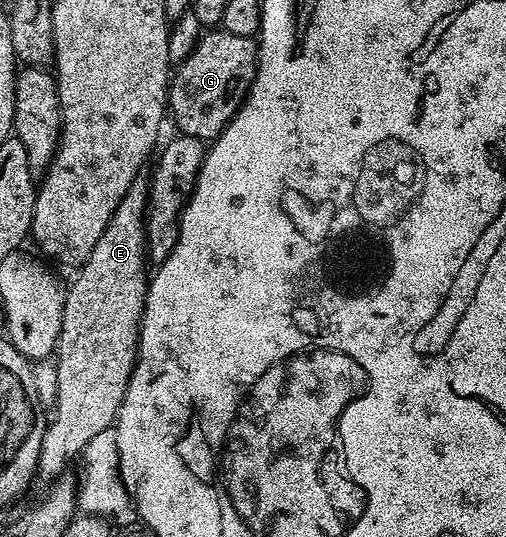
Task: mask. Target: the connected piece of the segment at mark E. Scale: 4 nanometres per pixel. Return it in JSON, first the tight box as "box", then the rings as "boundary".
{"box":[36,176,150,484],"boundary":[[[139,176],[130,185],[128,192],[124,192],[124,200],[120,200],[116,212],[112,212],[112,220],[108,220],[108,228],[104,228],[104,236],[100,236],[100,240],[96,240],[96,248],[92,248],[92,252],[87,256],[77,273],[75,273],[79,274],[75,276],[74,283],[69,283],[66,299],[64,300],[63,323],[60,324],[60,334],[56,349],[56,388],[58,389],[58,395],[56,395],[52,407],[54,418],[52,414],[52,417],[46,423],[46,431],[44,432],[44,440],[40,444],[40,458],[36,471],[37,477],[39,479],[43,478],[46,484],[53,483],[65,471],[62,469],[73,458],[75,461],[81,455],[85,446],[88,445],[94,436],[111,429],[115,425],[118,417],[118,409],[122,407],[122,401],[128,388],[128,380],[134,371],[134,359],[138,357],[138,330],[142,326],[142,313],[144,312],[144,304],[146,303],[146,288],[148,285],[148,270],[146,274],[146,266],[148,267],[146,256],[146,202],[148,199],[150,199],[150,183],[145,177]]]}

